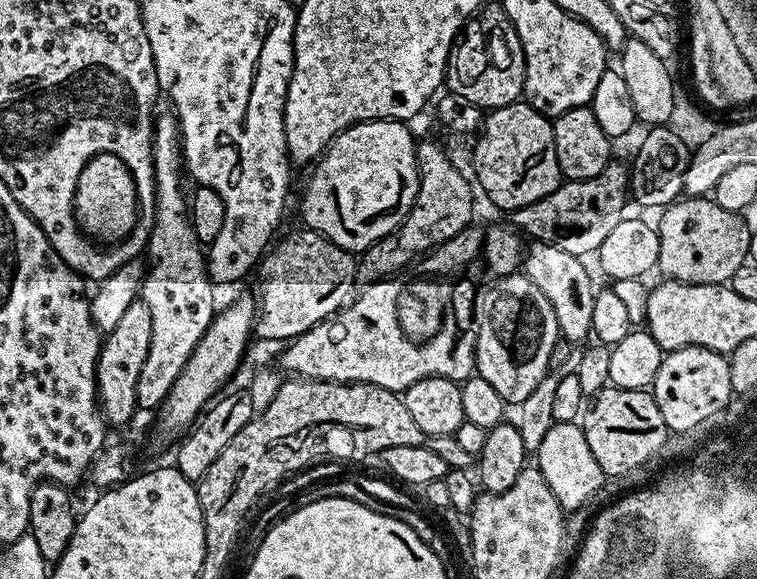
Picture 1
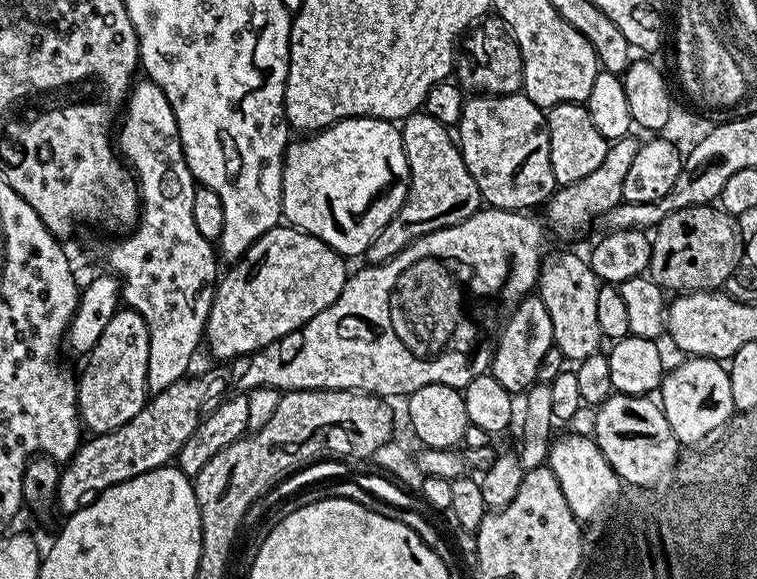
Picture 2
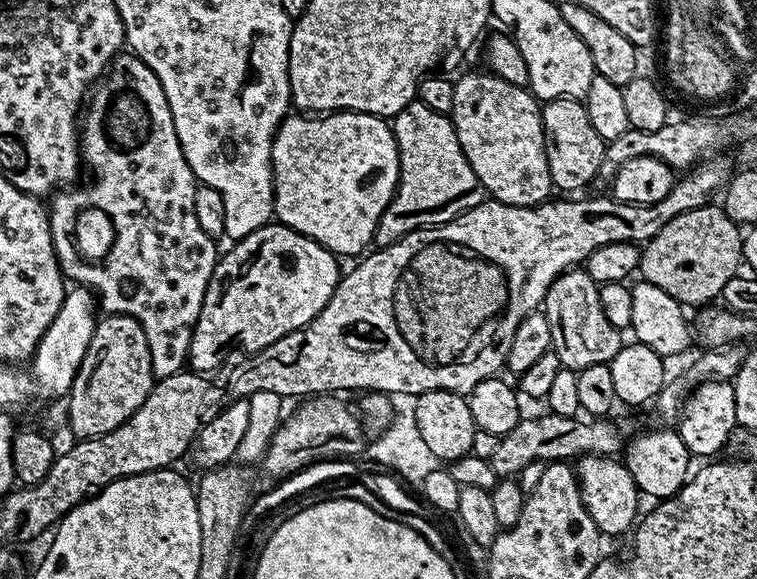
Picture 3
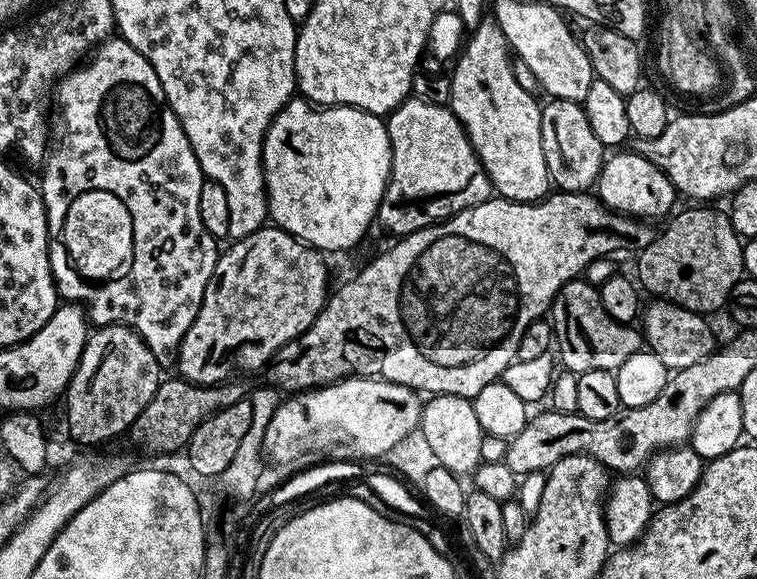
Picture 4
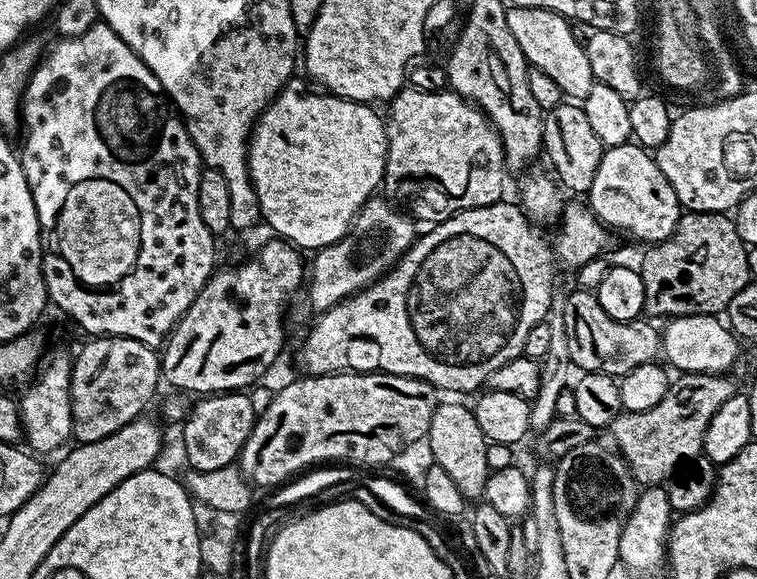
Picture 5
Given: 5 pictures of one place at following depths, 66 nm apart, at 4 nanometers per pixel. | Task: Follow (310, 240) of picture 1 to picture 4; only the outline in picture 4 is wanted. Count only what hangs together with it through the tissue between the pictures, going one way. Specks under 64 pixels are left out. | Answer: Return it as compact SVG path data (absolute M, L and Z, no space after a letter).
M265 226L229 245L225 252L223 249L217 255L198 318L194 318L194 326L186 330L186 338L182 338L182 346L176 355L175 367L180 368L179 375L191 384L223 384L235 377L232 375L239 368L244 372L256 372L264 363L265 367L286 342L298 338L310 327L330 295L325 257L286 230Z

